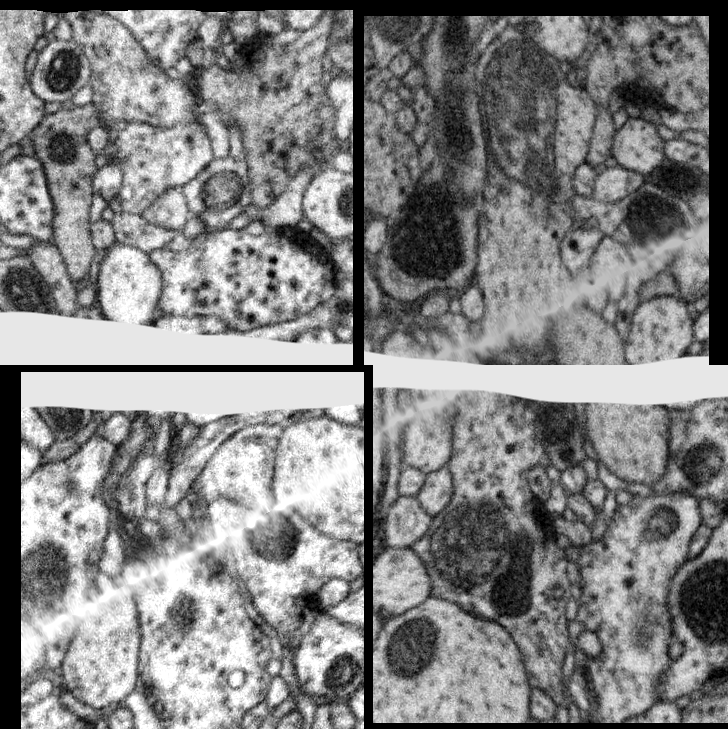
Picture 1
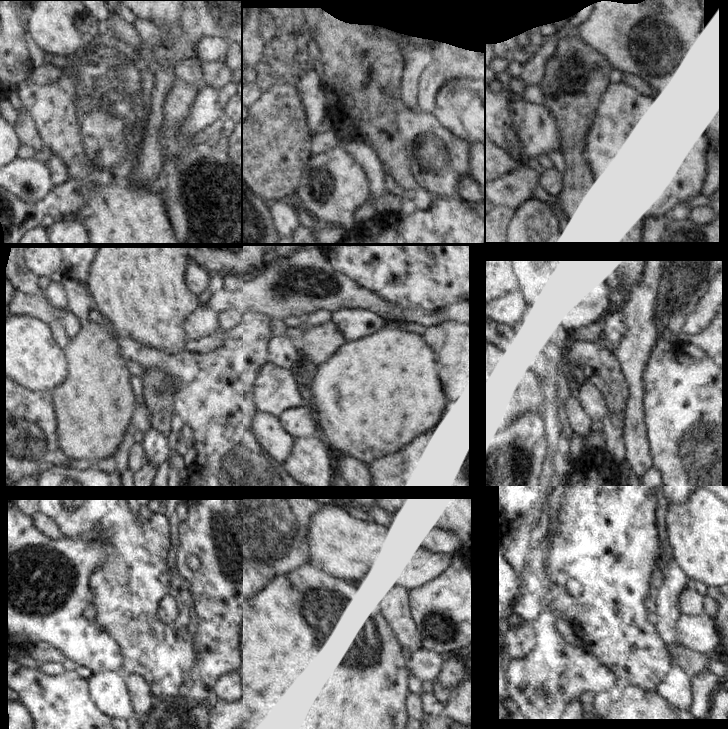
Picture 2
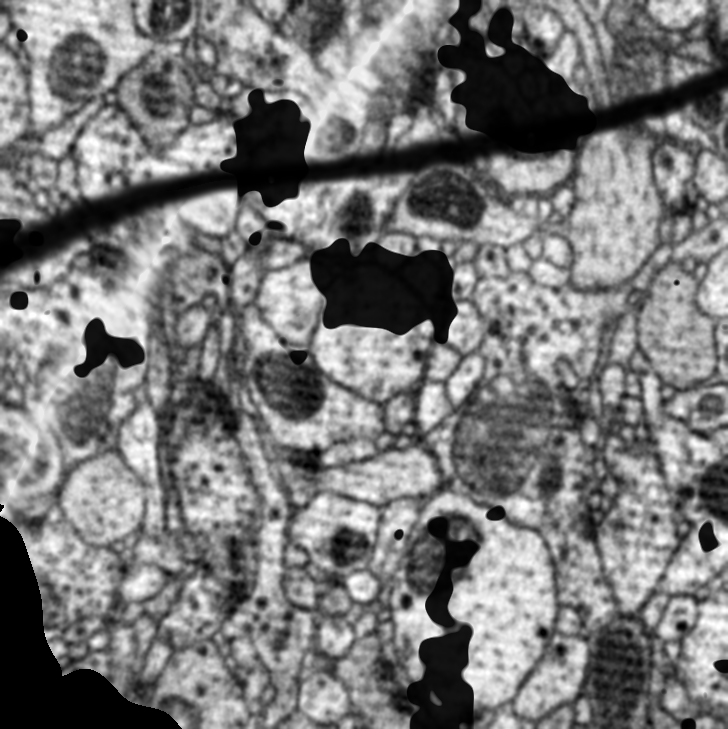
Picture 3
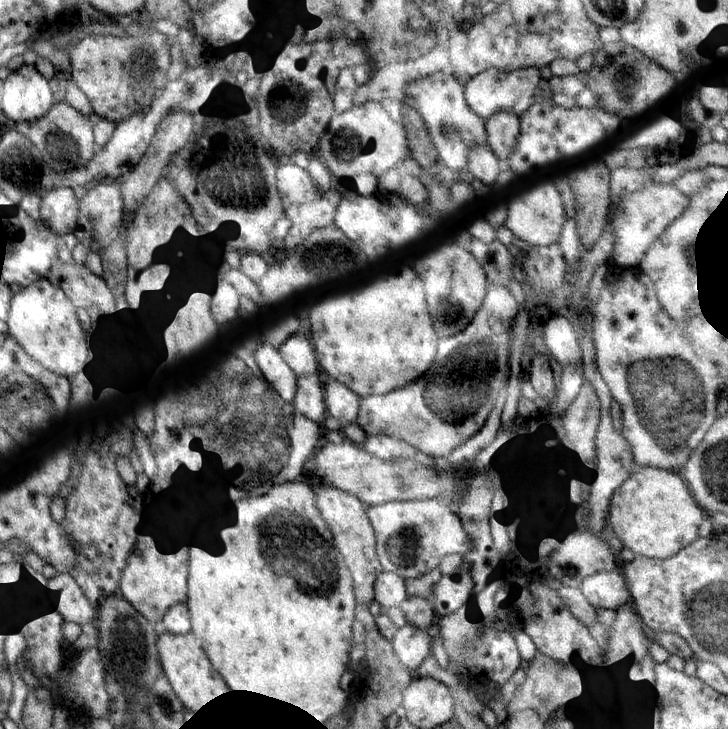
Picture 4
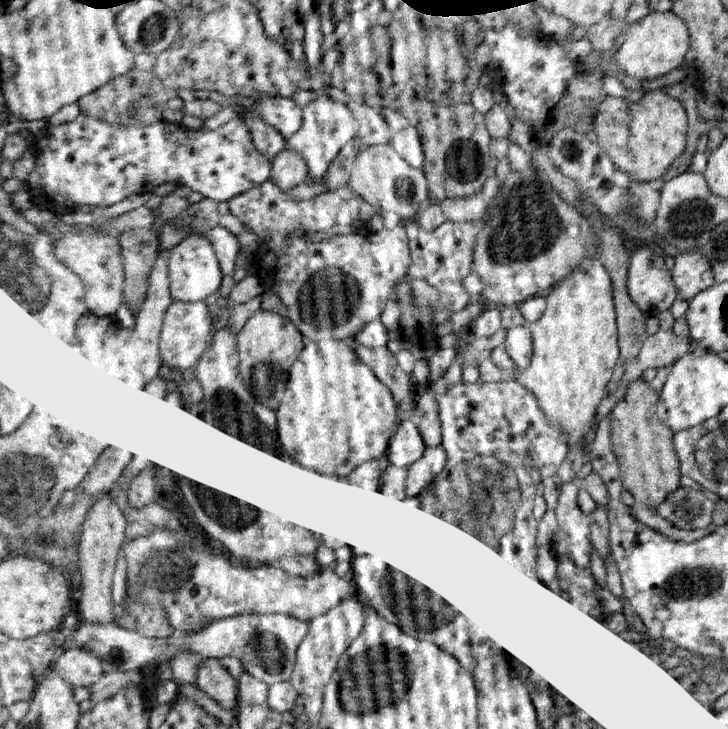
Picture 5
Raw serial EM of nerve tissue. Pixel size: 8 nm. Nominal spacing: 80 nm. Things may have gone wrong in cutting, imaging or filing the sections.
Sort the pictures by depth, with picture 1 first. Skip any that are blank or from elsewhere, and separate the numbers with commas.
1, 2, 3, 4, 5

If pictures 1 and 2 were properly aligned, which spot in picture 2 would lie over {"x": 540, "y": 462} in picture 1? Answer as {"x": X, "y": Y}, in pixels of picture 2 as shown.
{"x": 186, "y": 417}

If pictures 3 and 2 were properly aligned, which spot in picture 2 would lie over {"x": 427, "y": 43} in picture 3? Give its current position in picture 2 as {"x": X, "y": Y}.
{"x": 330, "y": 67}

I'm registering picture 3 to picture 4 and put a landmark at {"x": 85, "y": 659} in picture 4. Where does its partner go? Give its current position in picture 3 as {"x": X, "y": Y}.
{"x": 661, "y": 675}

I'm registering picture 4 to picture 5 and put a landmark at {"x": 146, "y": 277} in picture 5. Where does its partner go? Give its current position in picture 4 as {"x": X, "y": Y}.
{"x": 580, "y": 226}

